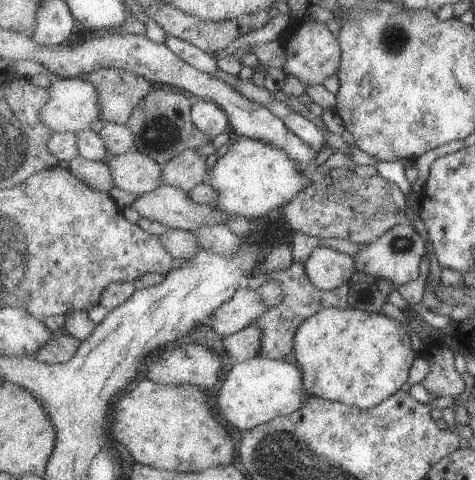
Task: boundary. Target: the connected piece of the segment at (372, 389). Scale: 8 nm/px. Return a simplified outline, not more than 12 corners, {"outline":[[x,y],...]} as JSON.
{"outline":[[326,308],[294,338],[305,388],[364,409],[408,381],[405,325]]}

